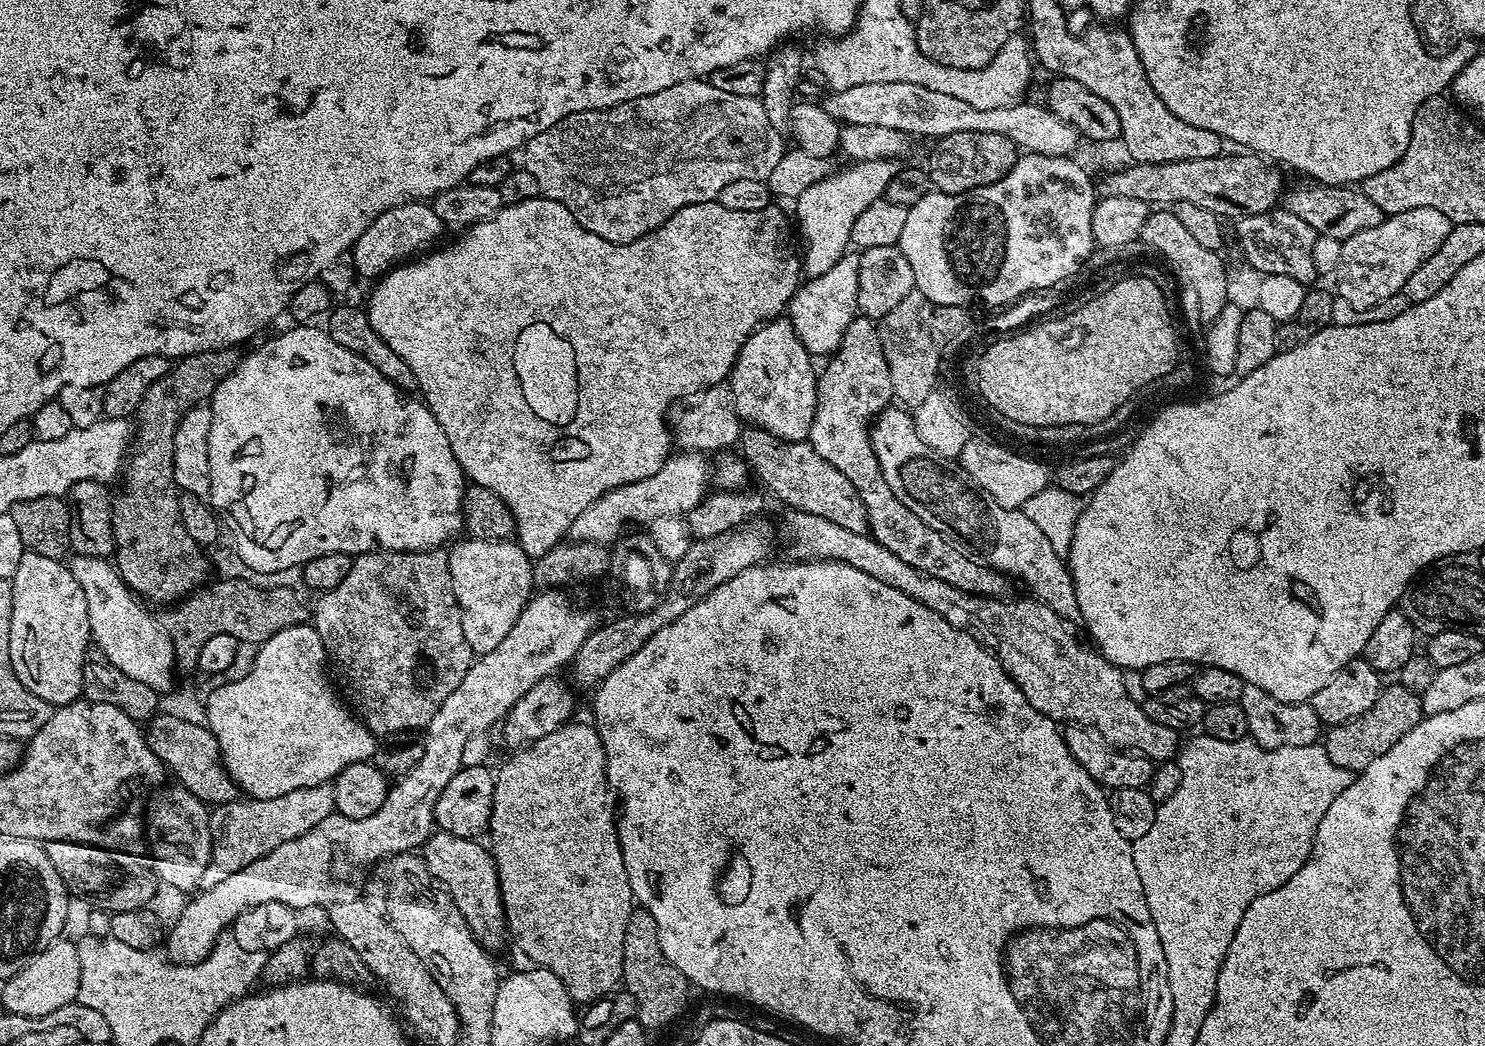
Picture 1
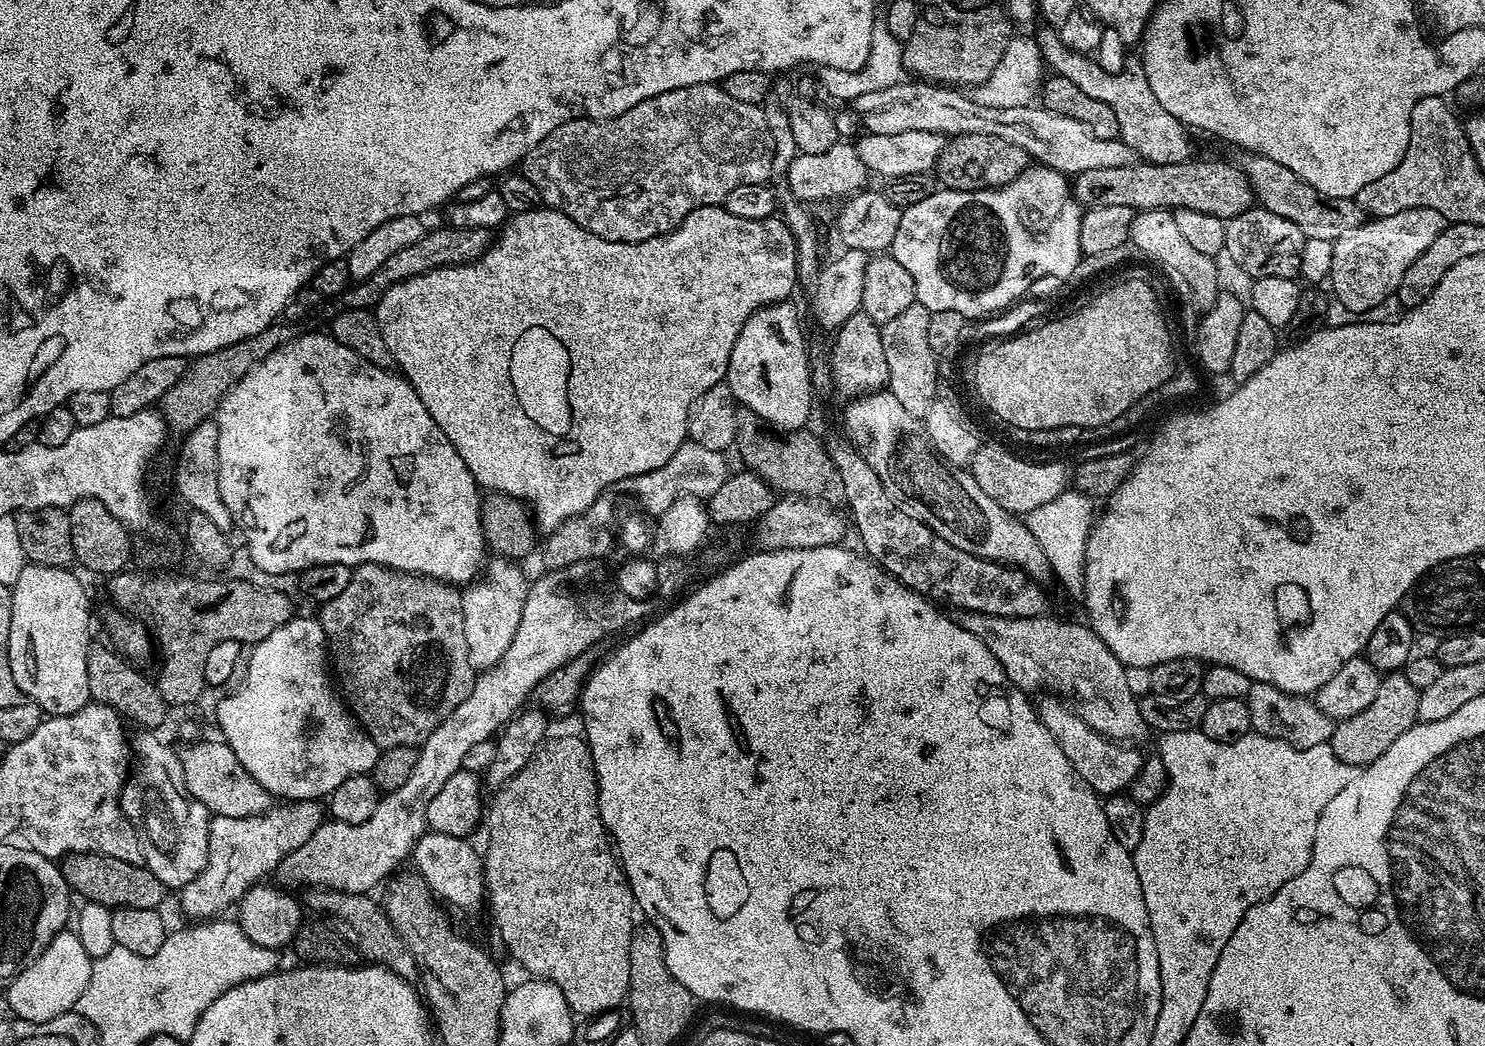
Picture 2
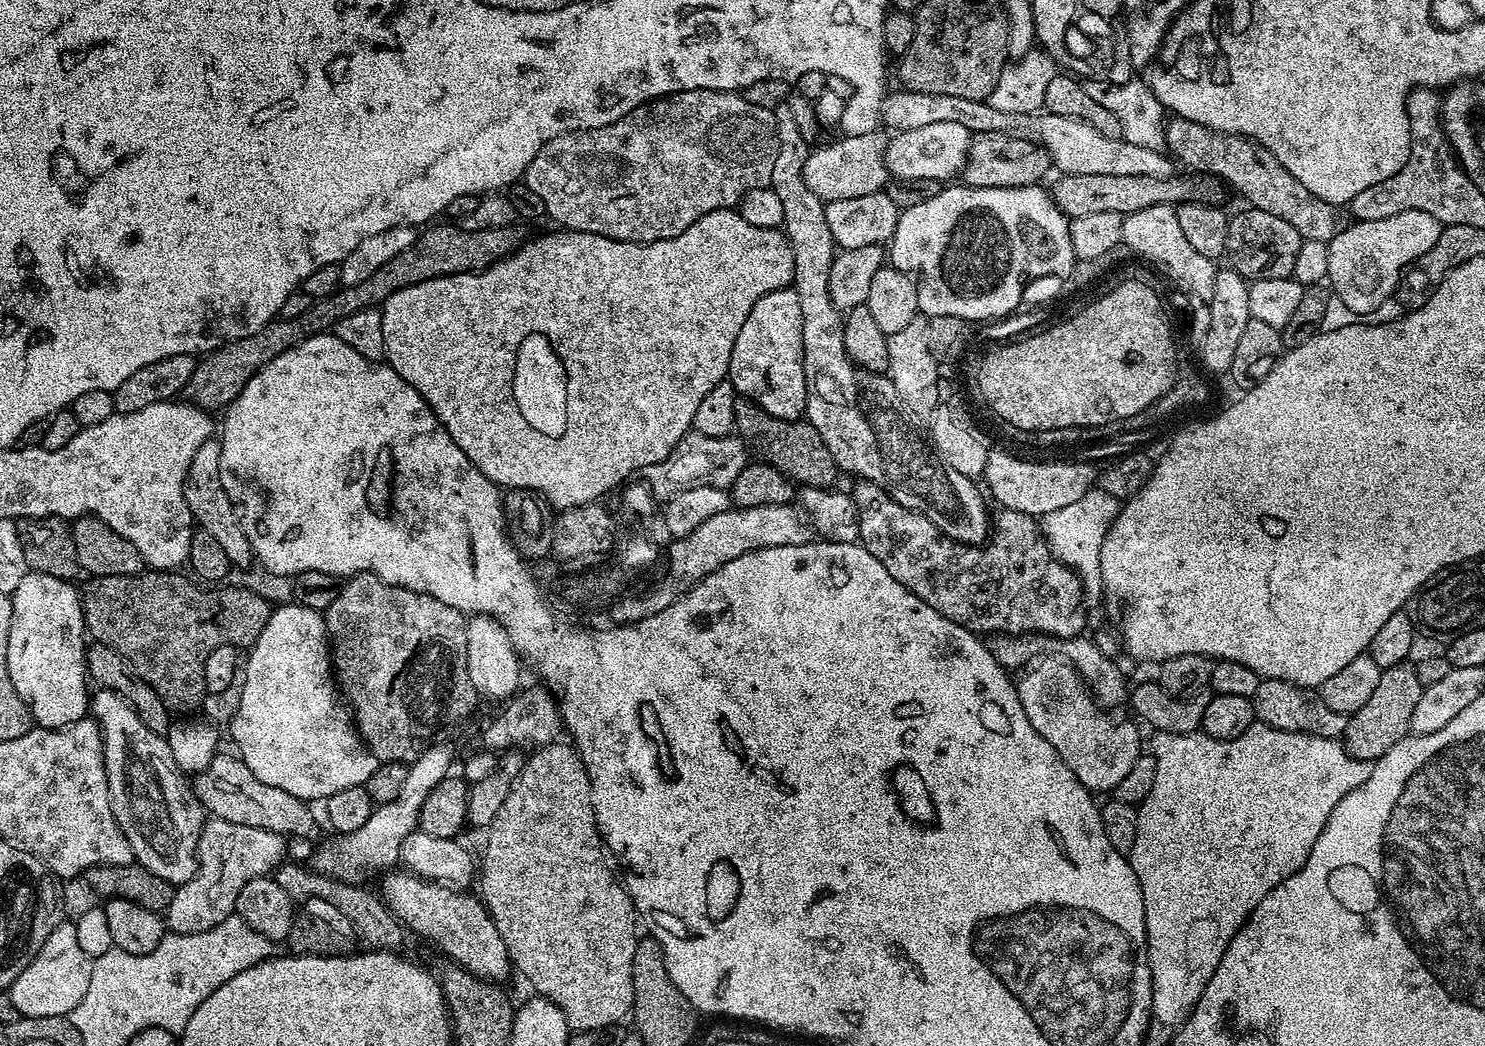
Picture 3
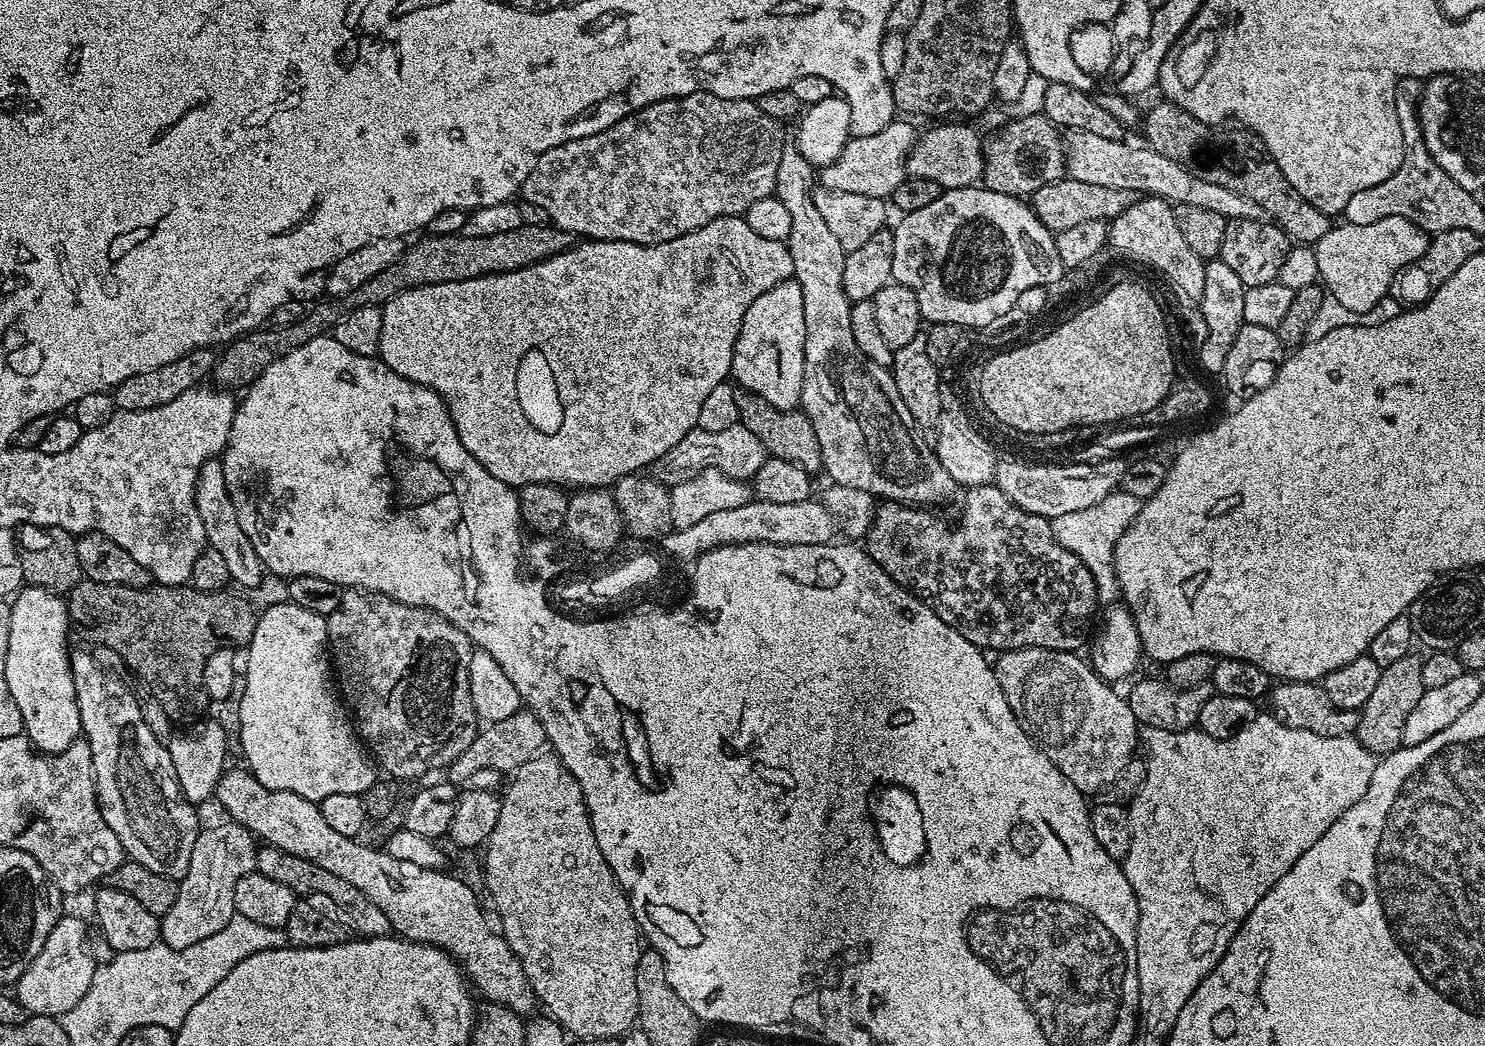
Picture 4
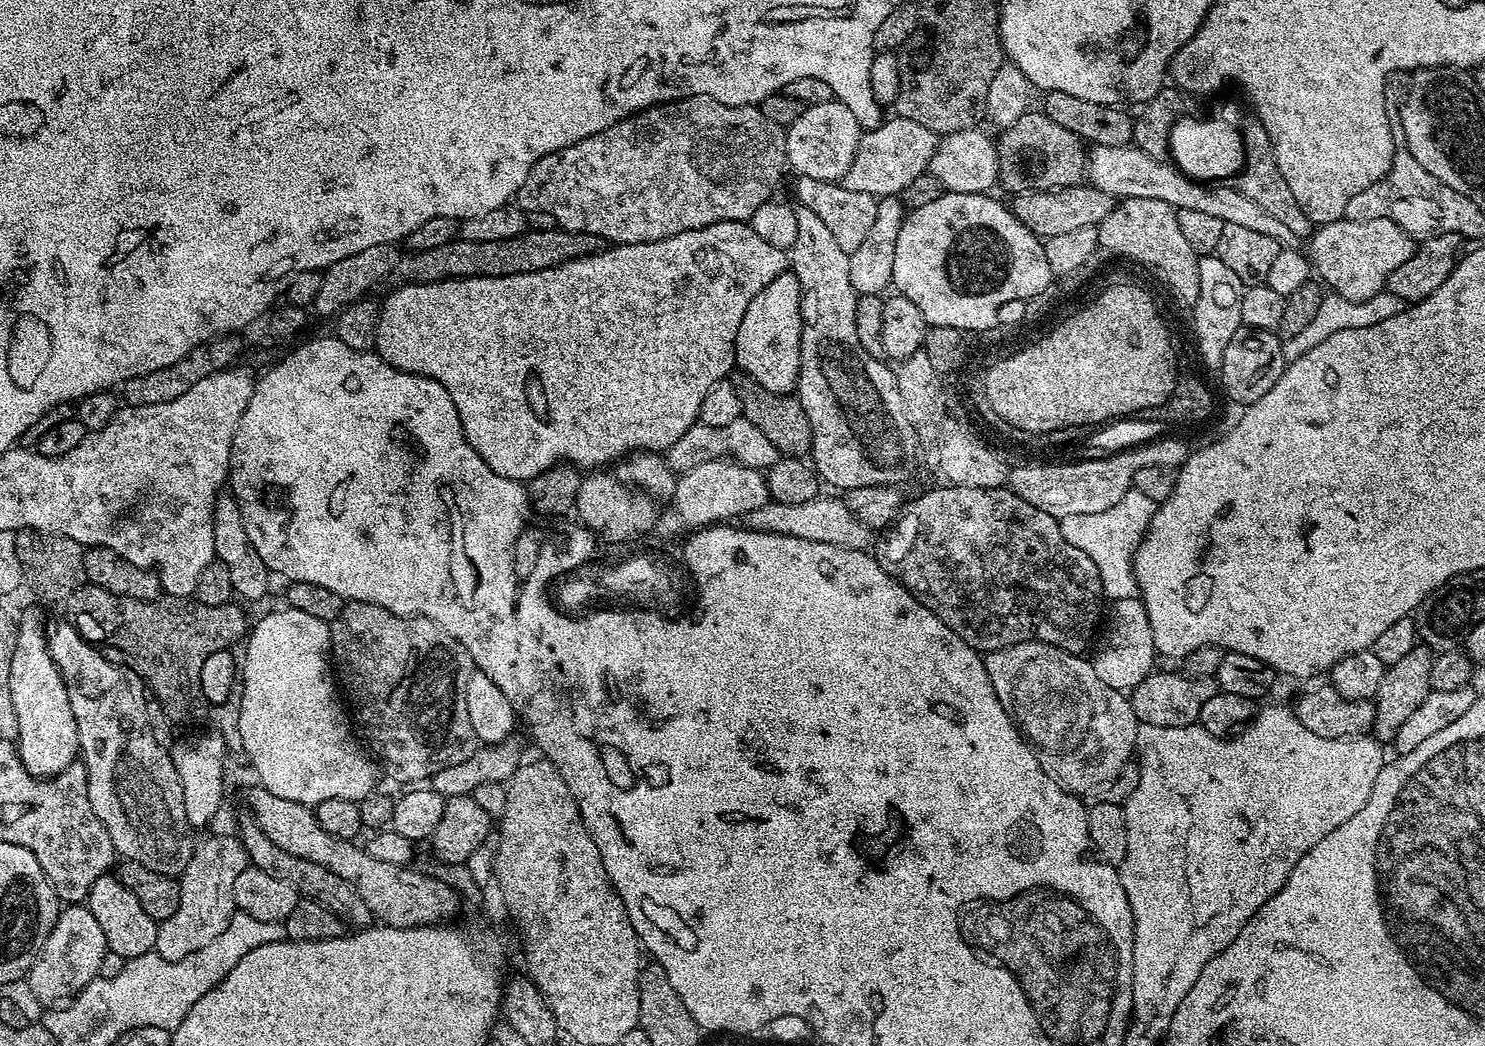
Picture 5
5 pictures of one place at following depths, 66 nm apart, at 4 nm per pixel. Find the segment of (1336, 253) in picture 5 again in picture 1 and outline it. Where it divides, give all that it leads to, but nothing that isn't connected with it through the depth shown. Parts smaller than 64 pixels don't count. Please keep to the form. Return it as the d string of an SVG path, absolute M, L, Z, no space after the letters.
M1418 206L1418 210L1406 210L1402 214L1389 216L1374 230L1362 230L1362 234L1354 234L1349 240L1343 241L1342 267L1339 269L1340 290L1338 296L1345 299L1351 307L1365 309L1377 306L1391 295L1403 293L1406 282L1442 242L1446 242L1446 234L1450 234L1453 222L1442 214L1442 210L1430 210L1430 206Z

